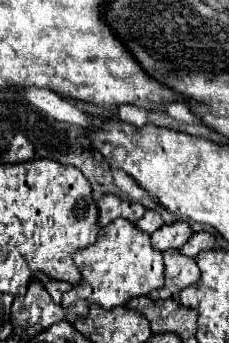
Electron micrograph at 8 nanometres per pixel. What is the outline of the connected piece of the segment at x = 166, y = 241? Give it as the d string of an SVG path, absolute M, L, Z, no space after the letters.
M173 222L173 224L165 224L161 226L157 232L151 234L153 240L153 248L163 252L169 248L181 248L189 238L191 238L193 230L187 222Z

